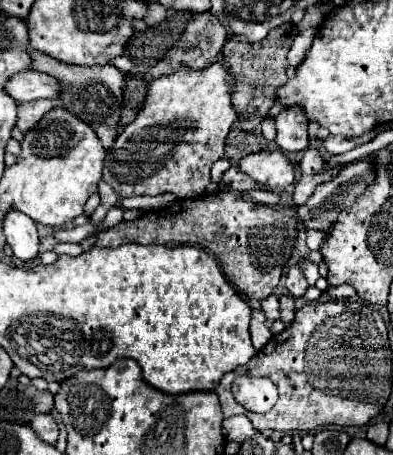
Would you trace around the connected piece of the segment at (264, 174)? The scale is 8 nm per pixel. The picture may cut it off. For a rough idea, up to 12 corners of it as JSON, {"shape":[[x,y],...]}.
{"shape":[[283,151],[245,155],[239,169],[265,187],[287,187],[295,169]]}

